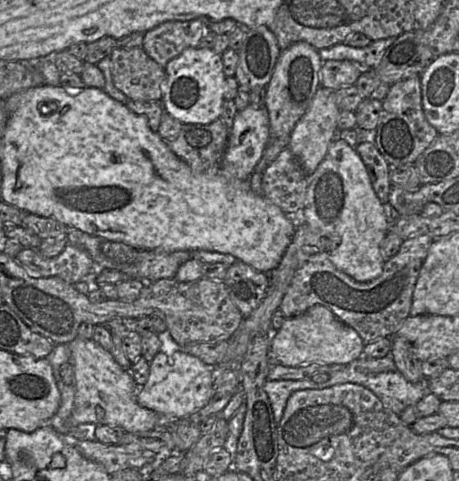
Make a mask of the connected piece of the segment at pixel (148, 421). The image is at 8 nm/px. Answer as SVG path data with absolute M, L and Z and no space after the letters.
M78 336L69 342L68 346L75 375L75 398L69 426L84 423L120 426L130 433L156 428L160 416L138 404L136 397L139 386L135 383L131 371L124 370L110 351L103 349L92 339Z

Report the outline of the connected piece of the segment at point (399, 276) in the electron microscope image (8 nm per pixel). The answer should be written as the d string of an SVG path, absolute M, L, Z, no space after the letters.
M428 235L403 240L397 254L384 262L381 275L369 282L357 282L338 270L328 252L313 254L296 270L279 310L285 318L291 318L315 305L322 305L352 327L365 344L378 338L392 337L410 316L416 281L432 242L433 238Z

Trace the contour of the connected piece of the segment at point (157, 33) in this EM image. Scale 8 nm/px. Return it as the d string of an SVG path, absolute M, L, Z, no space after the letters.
M199 17L186 21L167 21L159 26L148 30L144 33L142 48L147 55L156 61L163 69L165 69L167 63L180 55L183 50L189 47L198 47L201 38L206 34L210 24L209 18Z

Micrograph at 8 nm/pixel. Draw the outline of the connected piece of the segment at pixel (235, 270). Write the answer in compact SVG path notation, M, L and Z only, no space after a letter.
M238 260L228 267L223 282L228 288L232 301L246 318L265 297L270 285L270 275L256 271Z

